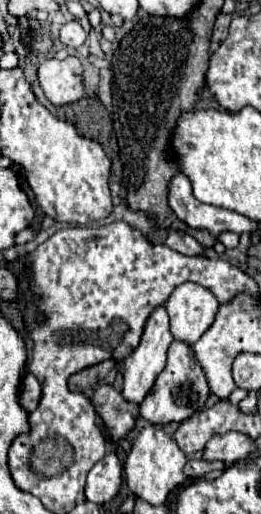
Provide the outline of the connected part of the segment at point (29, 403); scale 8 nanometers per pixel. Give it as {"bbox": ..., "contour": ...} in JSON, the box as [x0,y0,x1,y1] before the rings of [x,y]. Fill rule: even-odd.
{"bbox":[20,373,42,411],"contour":[[[26,373],[24,375],[24,387],[22,387],[22,393],[20,393],[20,403],[26,411],[34,411],[40,403],[40,397],[42,397],[42,387],[40,387],[40,381],[32,375],[32,373]]]}

